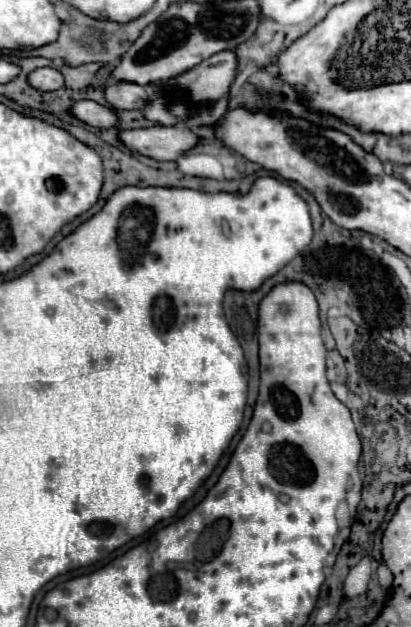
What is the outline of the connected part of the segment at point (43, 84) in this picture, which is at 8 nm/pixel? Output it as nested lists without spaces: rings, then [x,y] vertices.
[[[37,68],[35,72],[29,74],[29,82],[37,90],[59,90],[65,84],[63,74],[55,68]]]

